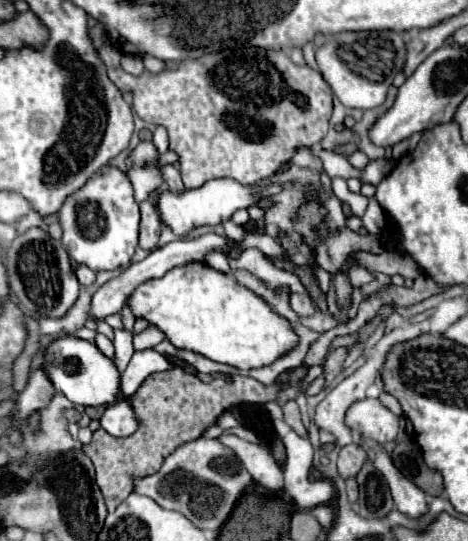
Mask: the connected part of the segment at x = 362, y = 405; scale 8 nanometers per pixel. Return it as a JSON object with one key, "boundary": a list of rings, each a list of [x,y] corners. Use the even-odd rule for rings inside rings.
{"boundary":[[[363,399],[349,407],[347,425],[359,427],[367,441],[387,443],[397,439],[399,417],[381,405],[379,399]]]}

